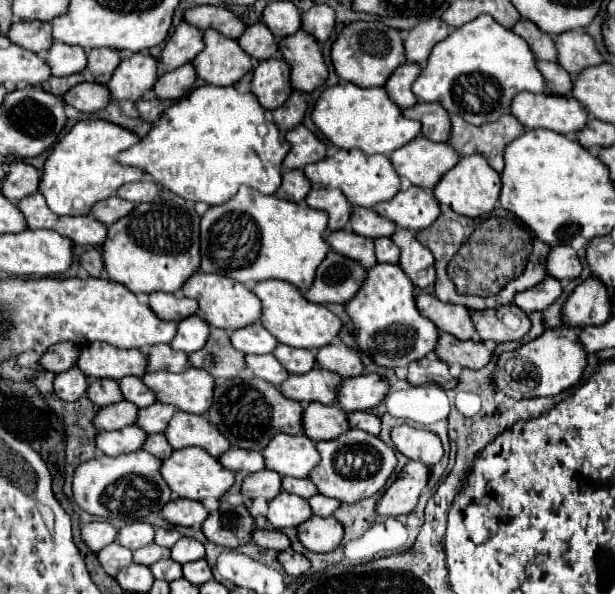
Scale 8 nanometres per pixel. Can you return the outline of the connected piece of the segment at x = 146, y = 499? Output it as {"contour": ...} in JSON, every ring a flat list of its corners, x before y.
{"contour":[[134,451,118,457,98,457,86,463,80,463,74,471,72,495,74,503,104,521,110,521,114,527,122,527,132,521,140,521,150,513,160,513,160,509,172,499,172,491,160,475,160,459,152,457,146,451]]}

